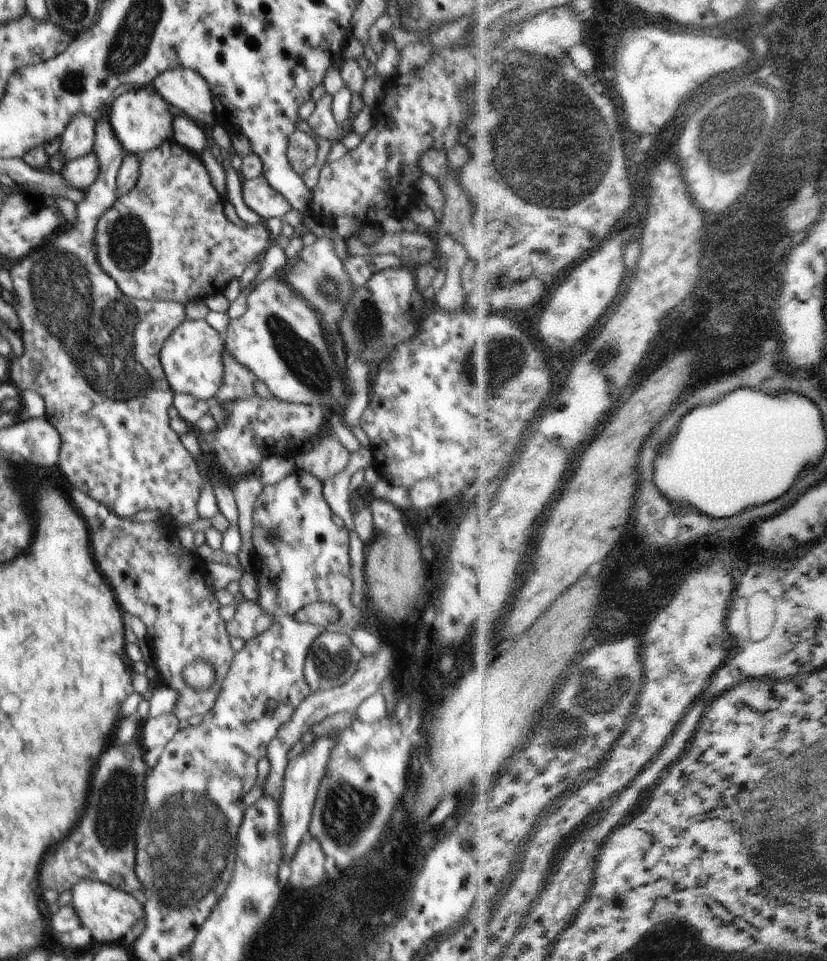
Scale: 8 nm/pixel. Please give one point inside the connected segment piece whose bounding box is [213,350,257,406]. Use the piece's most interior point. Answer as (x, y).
(238, 382)

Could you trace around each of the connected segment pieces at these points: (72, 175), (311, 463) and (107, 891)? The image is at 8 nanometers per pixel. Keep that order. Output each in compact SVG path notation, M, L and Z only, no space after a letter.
M90 152L86 156L66 162L59 174L62 174L62 178L72 188L85 191L93 182L96 182L100 174L100 162L96 154Z
M326 437L311 451L297 455L295 466L297 470L309 472L326 482L328 478L340 474L353 458L338 438Z
M81 879L72 886L72 908L78 914L82 925L86 926L94 940L104 945L121 944L124 936L140 922L145 920L144 906L132 895L104 882Z

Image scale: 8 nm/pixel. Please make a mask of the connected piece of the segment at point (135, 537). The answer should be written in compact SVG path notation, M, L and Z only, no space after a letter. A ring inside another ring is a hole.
M74 488L69 493L71 503L89 530L99 572L110 584L122 612L140 618L146 625L146 640L160 683L178 692L173 713L179 721L208 714L216 704L235 652L230 646L226 622L219 613L221 605L215 592L210 592L206 586L207 573L196 574L197 559L192 558L190 550L180 542L177 529L170 524L161 520L135 522L120 518L81 490ZM196 660L208 662L216 674L212 688L202 692L190 688L182 678L182 670Z

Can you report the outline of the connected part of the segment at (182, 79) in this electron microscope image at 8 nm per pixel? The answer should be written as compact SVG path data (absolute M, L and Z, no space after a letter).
M187 68L170 69L159 74L152 86L175 111L188 118L208 126L219 122L214 111L212 90L197 72Z

